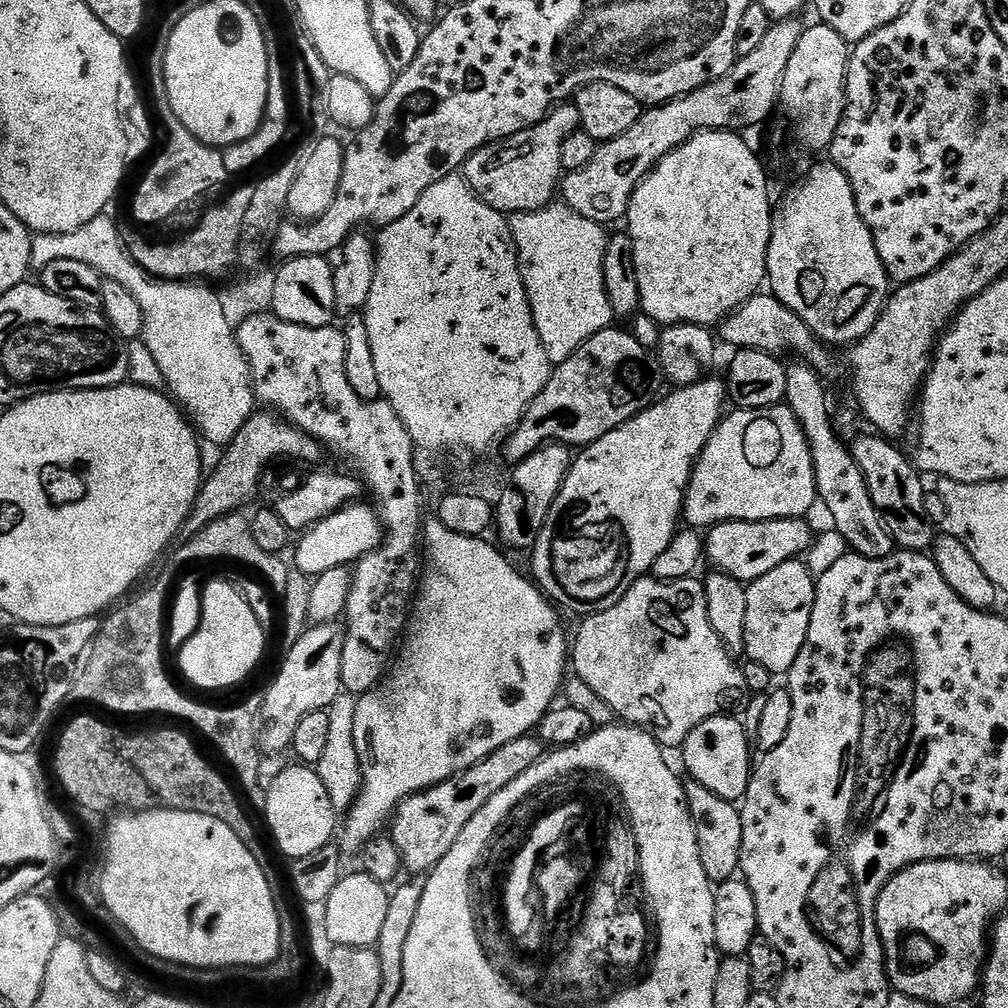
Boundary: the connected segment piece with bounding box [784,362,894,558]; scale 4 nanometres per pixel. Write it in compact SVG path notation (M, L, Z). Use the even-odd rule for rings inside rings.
M792 362L787 365L788 377L786 378L786 401L792 413L798 418L802 430L808 439L808 446L812 461L814 462L814 478L816 479L816 494L819 503L824 504L828 511L828 516L832 519L832 524L836 527L836 532L849 544L851 551L858 556L866 558L886 558L892 555L894 545L892 535L888 533L888 527L884 525L884 517L874 506L870 498L870 490L866 486L866 478L862 478L862 470L858 470L858 462L854 462L852 449L847 443L842 444L835 428L832 426L832 412L828 409L828 392L824 389L824 384L820 381L821 373L812 365L803 362Z

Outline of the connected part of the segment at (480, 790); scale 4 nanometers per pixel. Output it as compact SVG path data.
M535 734L519 736L514 742L506 742L506 746L498 746L494 754L482 758L474 766L470 766L465 772L451 776L449 780L443 780L433 788L425 792L415 792L407 796L401 804L396 805L395 813L390 821L390 835L394 846L398 848L401 865L408 868L412 874L427 874L450 854L450 846L466 830L466 822L498 794L498 790L506 790L518 774L526 774L530 766L534 766L546 755L546 745Z

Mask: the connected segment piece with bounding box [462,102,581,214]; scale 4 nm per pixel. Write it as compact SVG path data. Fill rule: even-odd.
M561 102L548 113L546 118L542 118L542 122L514 134L509 140L496 140L478 149L464 163L462 169L464 180L472 187L478 199L499 212L515 214L517 212L537 212L540 208L547 208L553 203L562 183L562 142L566 142L570 134L579 131L581 131L580 115L575 103Z

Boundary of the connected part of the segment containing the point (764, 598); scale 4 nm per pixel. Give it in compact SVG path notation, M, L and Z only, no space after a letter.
M798 558L784 562L770 570L769 574L751 581L746 588L744 654L747 659L765 666L773 676L787 675L809 632L816 580L804 562Z

